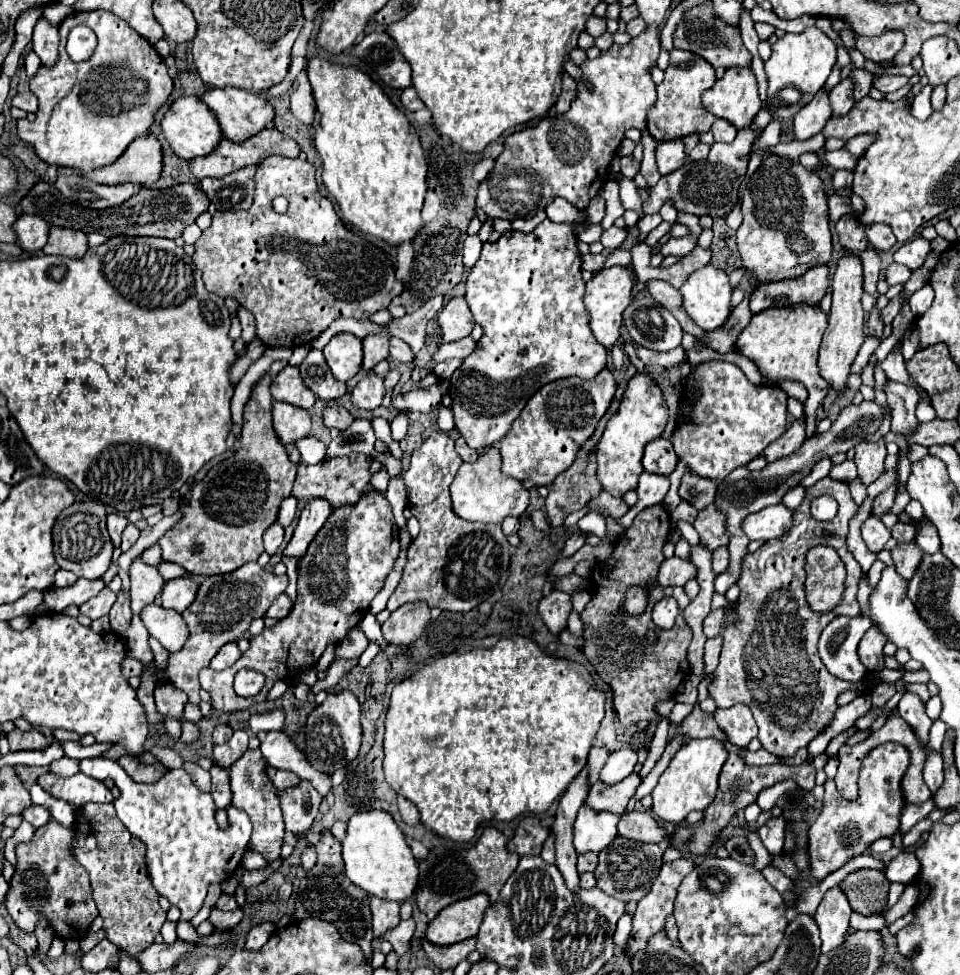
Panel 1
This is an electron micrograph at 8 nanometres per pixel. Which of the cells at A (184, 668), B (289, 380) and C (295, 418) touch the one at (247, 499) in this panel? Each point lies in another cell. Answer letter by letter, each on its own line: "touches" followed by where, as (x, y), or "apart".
A: touches (232, 570)
B: touches (270, 390)
C: touches (272, 425)

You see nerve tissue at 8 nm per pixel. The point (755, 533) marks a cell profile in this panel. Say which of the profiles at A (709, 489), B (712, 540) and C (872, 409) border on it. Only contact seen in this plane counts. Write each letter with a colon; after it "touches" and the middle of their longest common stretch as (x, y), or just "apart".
A: apart
B: apart
C: touches (753, 513)

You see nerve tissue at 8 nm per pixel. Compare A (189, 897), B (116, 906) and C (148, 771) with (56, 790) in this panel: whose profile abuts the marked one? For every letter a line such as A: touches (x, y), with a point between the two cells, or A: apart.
A: touches (90, 776)
B: touches (93, 802)
C: apart

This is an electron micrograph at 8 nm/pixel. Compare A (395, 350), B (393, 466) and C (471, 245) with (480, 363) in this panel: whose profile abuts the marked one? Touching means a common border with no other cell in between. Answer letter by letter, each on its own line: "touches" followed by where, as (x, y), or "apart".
A: apart
B: apart
C: touches (479, 256)

